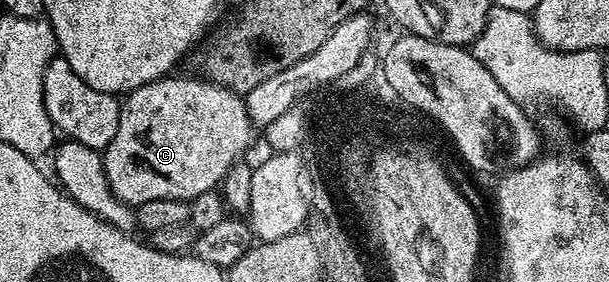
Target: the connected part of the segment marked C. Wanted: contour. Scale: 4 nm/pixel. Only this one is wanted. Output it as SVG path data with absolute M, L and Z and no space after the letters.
M194 76L195 78L175 77L159 78L157 81L145 84L126 95L125 101L122 103L123 111L121 112L121 120L117 126L117 136L113 136L113 140L107 146L106 150L102 151L105 174L109 176L109 188L113 188L113 192L122 202L128 202L130 206L136 208L149 200L161 200L162 198L165 200L187 202L192 198L201 196L205 192L215 190L222 183L226 173L244 157L243 153L250 148L251 141L254 140L255 133L257 133L257 127L252 122L247 111L247 103L240 95L234 94L233 91L227 90L223 86L218 86L215 82L206 81L199 76Z

